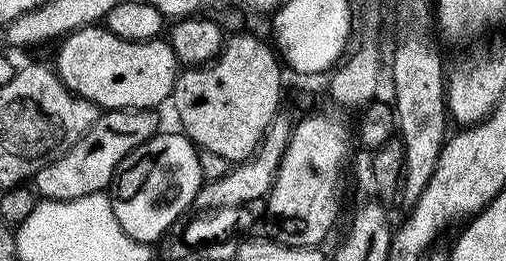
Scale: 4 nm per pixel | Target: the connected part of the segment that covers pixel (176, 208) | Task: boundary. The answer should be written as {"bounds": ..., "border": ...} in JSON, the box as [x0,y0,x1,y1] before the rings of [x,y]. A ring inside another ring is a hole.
{"bounds":[110,131,206,243],"border":[[[158,131],[134,147],[134,151],[118,163],[112,176],[110,200],[114,219],[118,219],[122,231],[135,241],[156,243],[188,208],[193,208],[200,186],[206,181],[196,145],[183,132],[164,132]]]}

